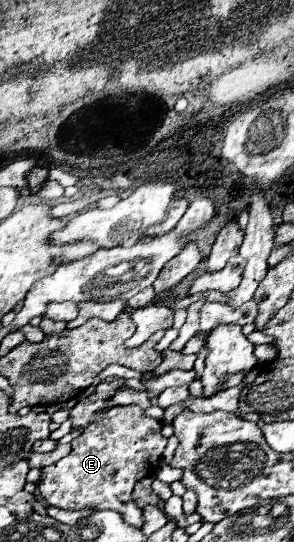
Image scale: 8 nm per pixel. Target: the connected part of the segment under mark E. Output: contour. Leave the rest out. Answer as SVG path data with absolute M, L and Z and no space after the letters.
M107 378L93 394L81 398L73 406L69 416L73 428L81 428L81 436L71 442L71 454L41 470L41 482L37 488L47 504L69 510L81 510L85 506L95 510L109 508L121 512L129 524L141 526L141 508L133 500L133 486L149 472L158 470L167 438L161 436L161 422L143 416L139 406L115 406L97 416L97 412L107 406L105 400L109 400L121 386L121 378Z

